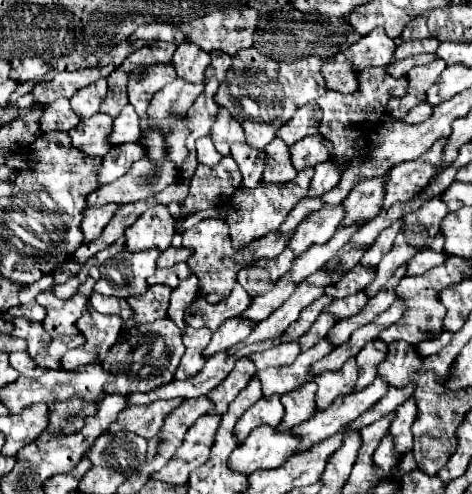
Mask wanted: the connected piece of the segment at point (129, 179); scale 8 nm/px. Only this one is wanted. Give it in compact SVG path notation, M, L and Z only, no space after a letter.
M144 135L138 141L144 147L144 155L130 167L130 171L110 185L102 185L88 195L90 205L106 205L106 203L132 203L140 199L154 197L174 181L178 181L176 165L168 157L168 145L164 143L164 157L154 163L148 157L148 147L144 143Z

